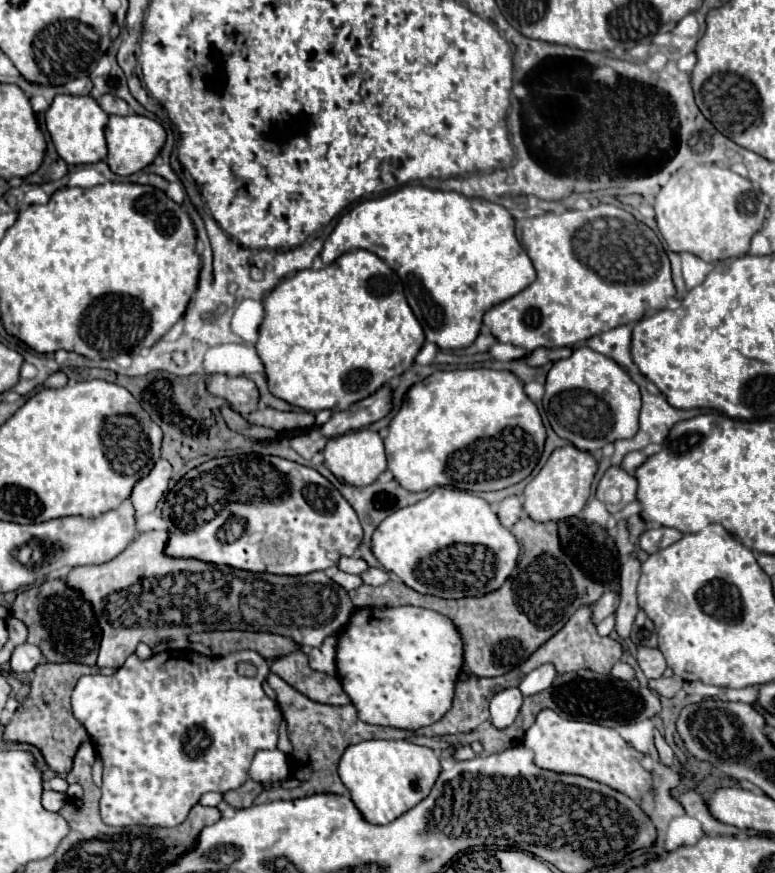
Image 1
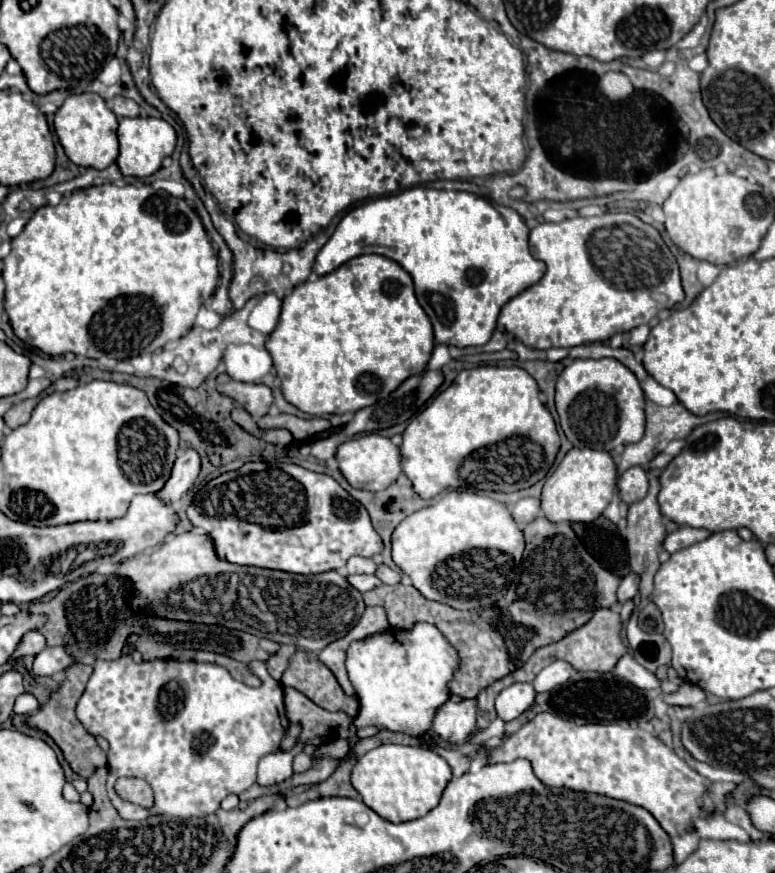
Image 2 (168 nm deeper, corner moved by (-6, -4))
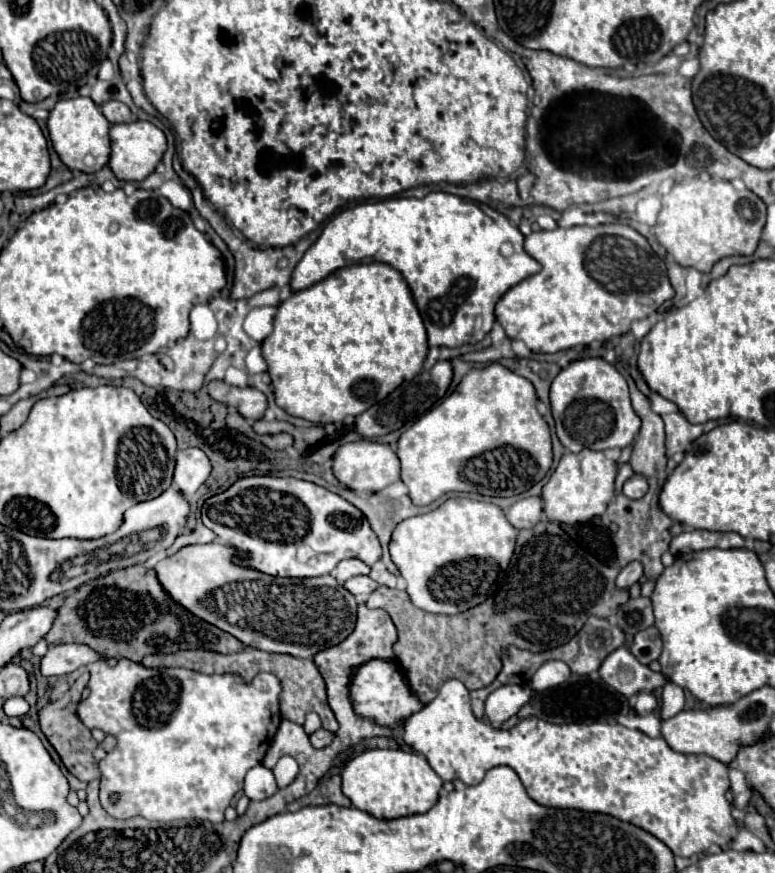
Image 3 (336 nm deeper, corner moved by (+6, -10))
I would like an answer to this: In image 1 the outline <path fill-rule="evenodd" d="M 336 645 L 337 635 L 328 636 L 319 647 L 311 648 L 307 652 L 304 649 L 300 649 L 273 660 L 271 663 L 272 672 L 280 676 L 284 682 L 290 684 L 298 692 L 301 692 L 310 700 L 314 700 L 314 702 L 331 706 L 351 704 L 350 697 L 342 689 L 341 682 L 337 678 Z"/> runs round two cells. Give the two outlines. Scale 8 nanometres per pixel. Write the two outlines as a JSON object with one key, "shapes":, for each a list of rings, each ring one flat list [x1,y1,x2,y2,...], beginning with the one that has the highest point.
{"shapes":[[[337,635,328,636,319,647,314,647,308,652,308,659,310,668,337,676,336,672,336,645]],[[304,649,273,660,271,668,273,674,280,676,284,682,314,702,331,706,351,704,337,676,310,668,308,652]]]}

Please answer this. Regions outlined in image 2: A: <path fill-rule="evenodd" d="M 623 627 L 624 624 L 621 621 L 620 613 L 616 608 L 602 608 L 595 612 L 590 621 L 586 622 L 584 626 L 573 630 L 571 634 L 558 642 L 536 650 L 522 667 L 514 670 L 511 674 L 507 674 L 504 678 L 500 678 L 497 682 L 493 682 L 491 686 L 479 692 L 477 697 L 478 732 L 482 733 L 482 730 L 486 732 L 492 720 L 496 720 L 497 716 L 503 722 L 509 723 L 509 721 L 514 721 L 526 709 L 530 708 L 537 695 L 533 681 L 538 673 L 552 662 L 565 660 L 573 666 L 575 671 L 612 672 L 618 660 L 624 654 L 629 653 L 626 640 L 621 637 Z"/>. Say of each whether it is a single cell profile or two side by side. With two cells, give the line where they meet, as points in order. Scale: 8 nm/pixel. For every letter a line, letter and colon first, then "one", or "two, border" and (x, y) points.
A: two, border (532, 683), (516, 681), (508, 685), (494, 700), (494, 712), (497, 715)

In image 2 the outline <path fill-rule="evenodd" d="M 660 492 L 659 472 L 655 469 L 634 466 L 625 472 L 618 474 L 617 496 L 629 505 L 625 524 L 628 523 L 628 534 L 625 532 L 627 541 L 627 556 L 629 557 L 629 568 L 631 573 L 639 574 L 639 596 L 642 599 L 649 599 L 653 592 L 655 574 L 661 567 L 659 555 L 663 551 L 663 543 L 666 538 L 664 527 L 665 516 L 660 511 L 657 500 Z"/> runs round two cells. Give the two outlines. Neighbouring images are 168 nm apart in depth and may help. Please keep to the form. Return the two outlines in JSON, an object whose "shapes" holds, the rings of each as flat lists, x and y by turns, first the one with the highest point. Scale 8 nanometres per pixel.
{"shapes":[[[634,466,618,474,617,496,627,505,642,500,649,490,649,473,645,467]],[[649,469,649,490,646,496,638,502,629,505,625,524,628,523,628,534,625,532,625,541,627,541,627,556,629,557,629,568,631,573,639,574,639,596,642,599,649,599,653,592,653,582,655,574,661,567,659,555,663,551,663,543,666,538,666,528,664,527,665,516,660,511,657,500,660,492,659,472,655,469]]]}

